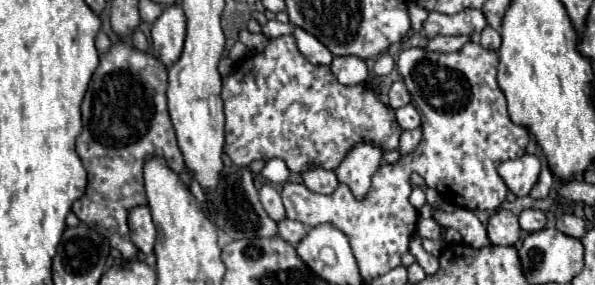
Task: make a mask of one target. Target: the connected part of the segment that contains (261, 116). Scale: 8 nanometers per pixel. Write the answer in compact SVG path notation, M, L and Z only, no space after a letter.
M280 36L280 38L272 38L270 44L266 46L266 50L262 54L250 54L244 62L236 64L234 66L234 72L226 78L222 78L222 100L224 100L224 114L226 114L226 146L224 146L224 152L232 158L232 162L236 166L250 166L252 160L258 160L258 158L264 158L264 160L270 160L270 158L282 158L288 166L290 172L304 172L308 166L316 164L316 166L324 166L328 170L336 170L338 164L344 160L344 156L348 154L348 150L360 142L360 140L366 140L366 142L372 142L376 146L380 146L384 152L388 150L388 138L392 138L392 112L378 100L378 92L376 88L368 90L366 92L366 84L358 84L358 86L344 86L340 82L336 82L336 76L330 72L328 66L314 66L310 64L298 50L296 46L296 40L294 36Z

